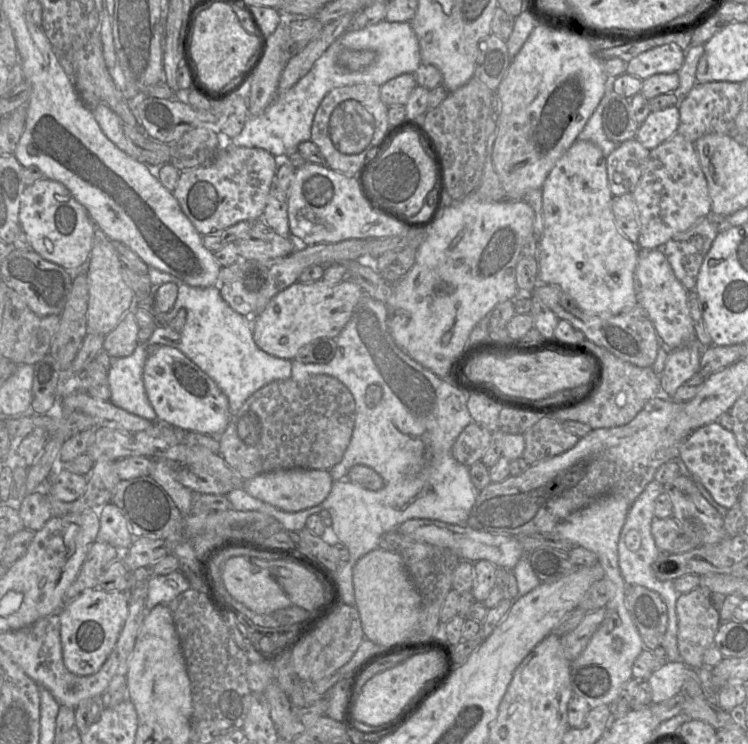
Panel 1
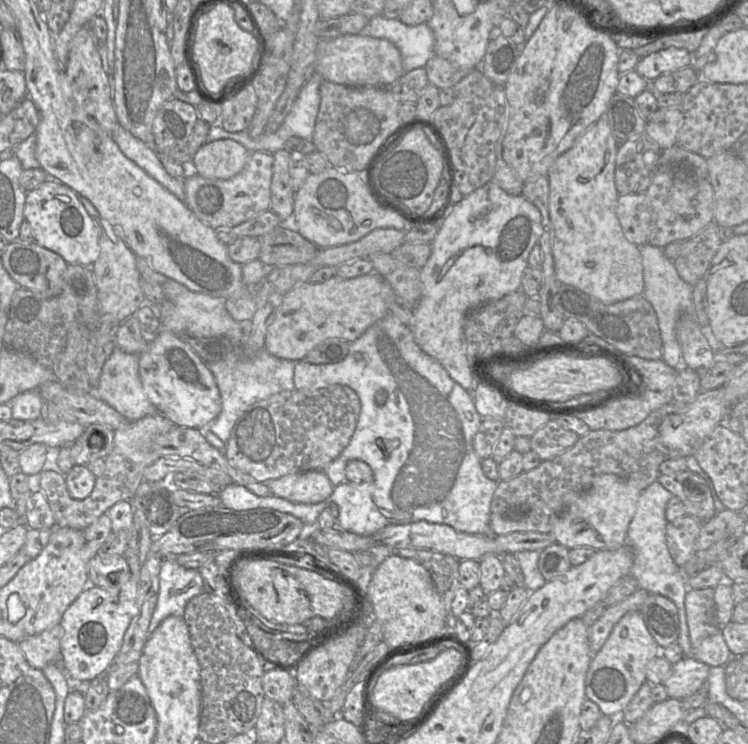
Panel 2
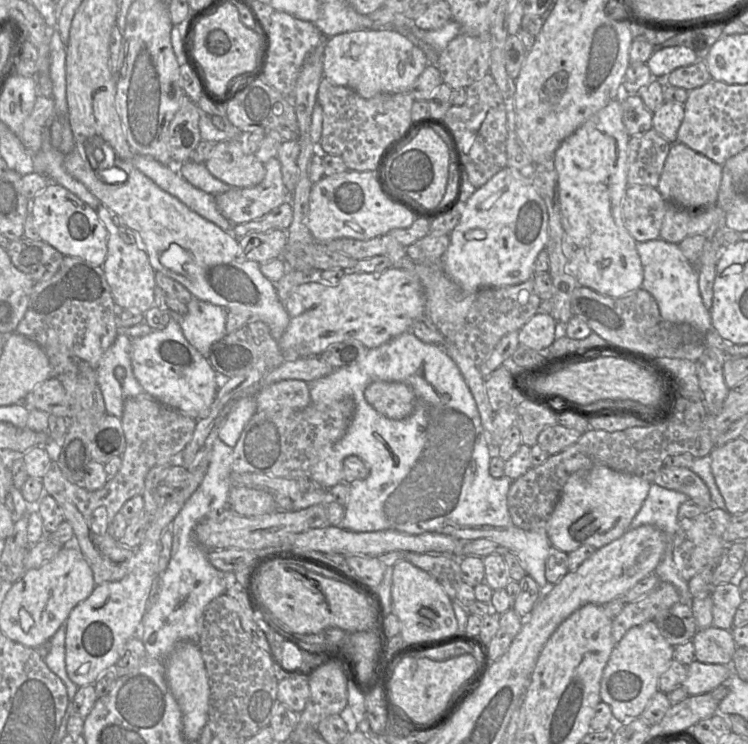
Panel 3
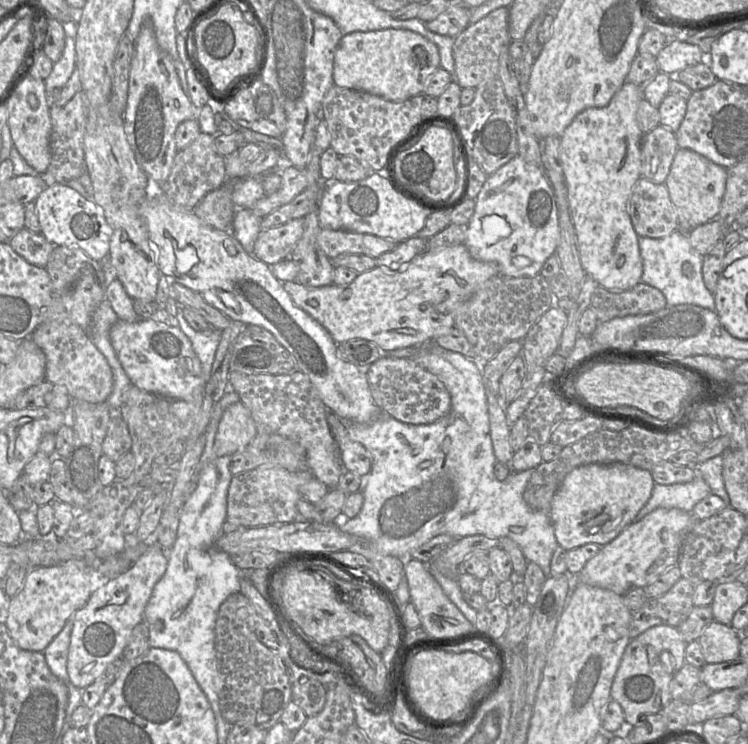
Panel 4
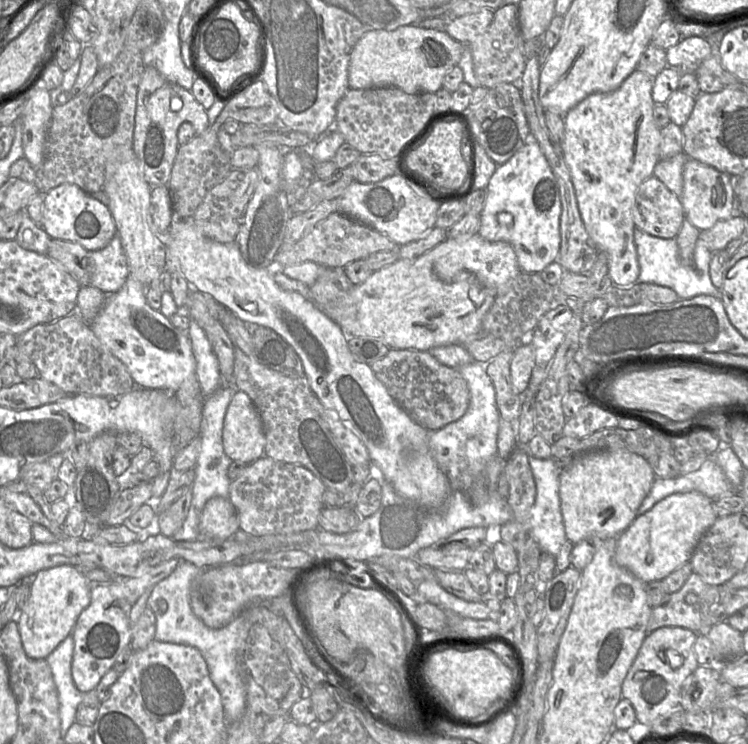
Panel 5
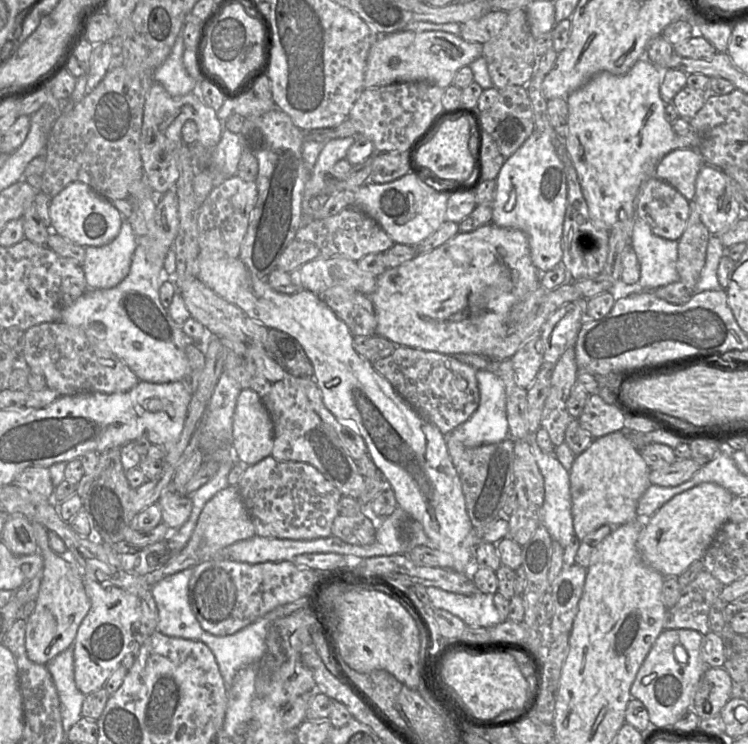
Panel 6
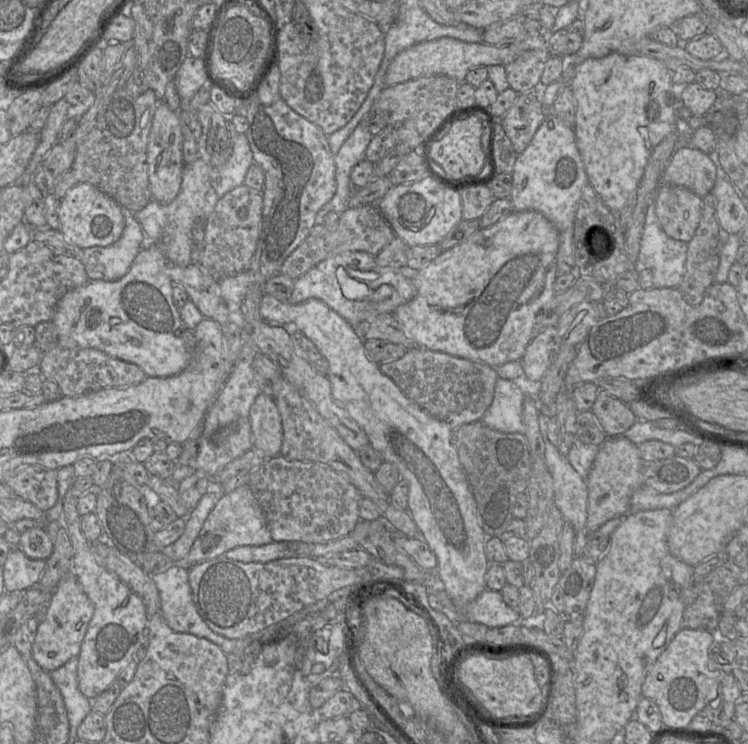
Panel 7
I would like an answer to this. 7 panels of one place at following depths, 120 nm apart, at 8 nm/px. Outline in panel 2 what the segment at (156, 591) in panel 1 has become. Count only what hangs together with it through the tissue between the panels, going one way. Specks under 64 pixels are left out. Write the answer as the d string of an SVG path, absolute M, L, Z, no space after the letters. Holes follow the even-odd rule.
M166 557L162 560L159 573L159 592L157 603L154 608L148 636L159 626L168 616L183 617L187 603L195 596L204 592L203 580L198 569L185 568L177 563L175 557Z

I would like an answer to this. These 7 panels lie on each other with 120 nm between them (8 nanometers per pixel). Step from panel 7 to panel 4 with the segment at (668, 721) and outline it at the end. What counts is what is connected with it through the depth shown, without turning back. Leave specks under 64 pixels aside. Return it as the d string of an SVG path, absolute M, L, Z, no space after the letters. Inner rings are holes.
M667 625L649 628L628 643L611 686L611 699L617 701L625 715L625 721L632 725L642 718L657 714L672 700L670 682L686 663L687 643L679 630Z

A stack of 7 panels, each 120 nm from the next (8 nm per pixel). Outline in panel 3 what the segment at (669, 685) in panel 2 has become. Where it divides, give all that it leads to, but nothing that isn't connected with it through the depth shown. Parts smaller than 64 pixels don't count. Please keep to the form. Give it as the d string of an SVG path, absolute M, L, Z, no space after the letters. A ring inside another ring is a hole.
M694 660L687 666L687 677L681 687L689 696L710 693L724 683L732 671L731 665L704 664Z

